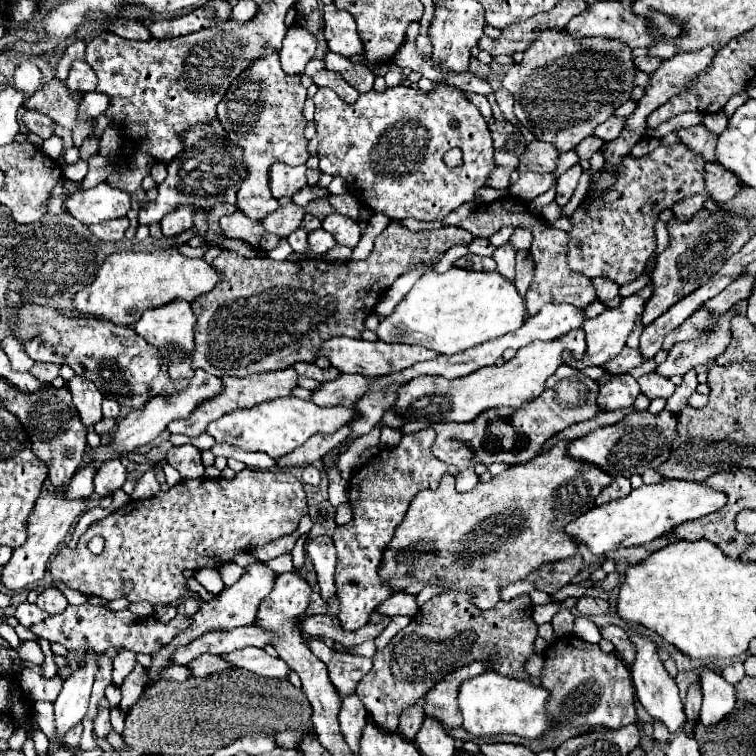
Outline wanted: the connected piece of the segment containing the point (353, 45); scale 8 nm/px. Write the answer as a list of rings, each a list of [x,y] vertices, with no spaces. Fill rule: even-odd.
[[[329,4],[323,8],[323,20],[325,20],[325,40],[331,52],[343,54],[343,56],[355,56],[363,52],[363,44],[355,26],[355,18],[347,14],[345,10],[339,10],[335,4]]]

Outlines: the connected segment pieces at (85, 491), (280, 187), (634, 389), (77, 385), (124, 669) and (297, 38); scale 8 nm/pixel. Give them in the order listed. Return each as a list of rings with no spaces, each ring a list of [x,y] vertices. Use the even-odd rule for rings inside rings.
[[[95,466],[81,468],[81,470],[73,476],[73,480],[71,480],[69,488],[67,488],[69,496],[71,496],[71,498],[75,498],[75,496],[91,496],[91,494],[93,494],[93,478],[95,478],[95,472],[97,472]]]
[[[275,162],[271,166],[271,178],[269,178],[269,190],[275,198],[281,196],[293,196],[297,190],[301,190],[305,180],[305,166],[283,166],[283,162]]]
[[[619,374],[619,376],[611,376],[611,380],[601,386],[597,404],[601,406],[601,410],[629,408],[639,394],[641,390],[637,380],[631,374]]]
[[[75,376],[73,380],[67,382],[69,392],[73,394],[73,404],[81,416],[83,426],[91,428],[95,426],[99,420],[103,420],[101,416],[101,400],[103,394],[97,390],[97,386],[93,386],[91,380]]]
[[[121,650],[115,654],[113,658],[113,684],[121,686],[123,680],[131,674],[133,666],[135,666],[135,652],[131,650]]]
[[[287,28],[283,46],[279,52],[281,66],[287,74],[299,74],[305,70],[305,64],[313,58],[317,42],[311,32],[303,28]]]

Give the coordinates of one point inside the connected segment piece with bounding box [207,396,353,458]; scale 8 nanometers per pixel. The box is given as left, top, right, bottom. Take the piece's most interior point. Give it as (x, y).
(277, 427)

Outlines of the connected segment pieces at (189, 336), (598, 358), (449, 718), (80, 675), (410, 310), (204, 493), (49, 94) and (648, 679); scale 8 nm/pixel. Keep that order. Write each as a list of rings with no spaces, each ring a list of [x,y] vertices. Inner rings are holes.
[[[175,300],[171,304],[165,304],[157,310],[147,310],[141,320],[133,326],[135,332],[145,338],[151,346],[159,350],[163,358],[167,358],[171,352],[175,354],[175,360],[169,360],[169,378],[191,378],[191,354],[193,354],[193,326],[197,318],[191,310],[191,304],[185,300]]]
[[[649,284],[647,288],[639,290],[637,294],[633,296],[627,296],[615,310],[605,310],[603,314],[599,314],[597,318],[589,318],[585,324],[583,324],[583,330],[585,330],[585,338],[587,338],[587,350],[583,354],[583,358],[579,362],[575,362],[575,358],[563,358],[567,366],[575,368],[575,370],[585,370],[589,366],[603,366],[607,364],[611,358],[615,358],[623,348],[625,348],[625,340],[627,336],[631,334],[633,326],[635,326],[635,320],[637,316],[643,314],[643,308],[645,308],[645,302],[649,300],[651,296],[651,290],[653,290],[653,284]]]
[[[485,658],[483,662],[471,662],[451,674],[447,674],[439,684],[435,684],[425,696],[427,716],[435,716],[435,718],[443,720],[443,724],[447,728],[459,728],[461,726],[461,714],[459,714],[459,704],[457,704],[459,686],[467,678],[479,676],[485,670],[489,670],[491,662],[495,662],[495,658]]]
[[[87,652],[85,654],[85,666],[73,672],[55,700],[55,746],[61,746],[61,738],[83,720],[87,706],[89,706],[89,696],[91,696],[91,686],[93,678],[97,672],[97,656]]]
[[[453,266],[445,274],[425,272],[393,314],[381,320],[377,336],[383,342],[417,344],[451,356],[517,330],[523,326],[523,320],[525,300],[517,292],[515,282],[507,282],[497,270],[471,272]]]
[[[245,468],[233,480],[181,480],[167,492],[159,492],[149,500],[129,500],[123,508],[93,522],[73,550],[59,550],[49,572],[53,582],[63,582],[85,596],[107,600],[127,596],[131,602],[145,600],[153,606],[175,606],[189,594],[185,570],[221,568],[241,552],[267,546],[295,532],[305,514],[303,484],[289,472]],[[93,536],[105,538],[105,550],[99,556],[87,548]],[[125,580],[133,584],[129,592],[123,592]]]
[[[53,78],[31,98],[27,98],[23,108],[41,110],[49,118],[53,118],[53,122],[73,130],[73,126],[79,122],[77,110],[81,102],[83,102],[83,94],[75,94],[75,90],[67,90],[65,80]]]
[[[629,630],[627,632],[633,646],[635,646],[635,662],[631,664],[631,678],[633,678],[633,686],[637,690],[637,698],[639,702],[643,704],[643,708],[655,718],[655,720],[661,720],[669,732],[677,732],[679,728],[683,728],[689,737],[694,737],[695,722],[687,722],[687,716],[683,712],[683,702],[679,698],[679,688],[677,688],[677,682],[675,678],[671,678],[659,658],[659,652],[657,652],[657,644],[649,638],[649,636],[643,636],[639,634],[637,630]]]

